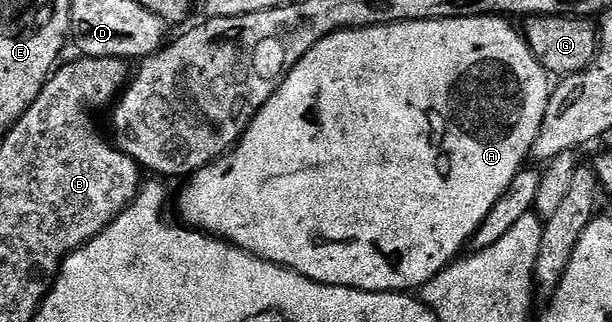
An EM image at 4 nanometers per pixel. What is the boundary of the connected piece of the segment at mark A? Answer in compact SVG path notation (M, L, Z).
M478 16L477 18L459 18L458 20L418 20L417 22L407 22L406 24L390 24L389 26L379 26L378 28L362 28L361 30L339 30L314 44L298 64L284 75L280 87L266 100L266 104L254 116L254 120L246 128L246 132L241 136L237 146L233 146L227 154L206 164L206 168L197 170L195 174L187 179L188 182L180 190L180 218L183 225L194 229L203 230L205 234L211 234L218 238L223 238L226 242L231 242L239 250L250 252L267 262L273 262L279 266L286 266L288 269L298 272L315 282L330 284L331 286L341 286L342 288L354 288L355 290L365 290L375 294L390 294L393 292L416 292L430 280L434 280L439 273L461 257L463 246L467 247L472 241L472 237L478 232L482 220L490 216L490 208L498 204L498 200L512 186L512 181L518 176L518 172L525 169L529 161L534 140L538 140L538 132L542 128L542 120L546 116L548 107L548 96L550 93L550 75L547 70L542 69L538 60L530 52L528 41L524 39L523 33L511 26L509 19L504 16Z

